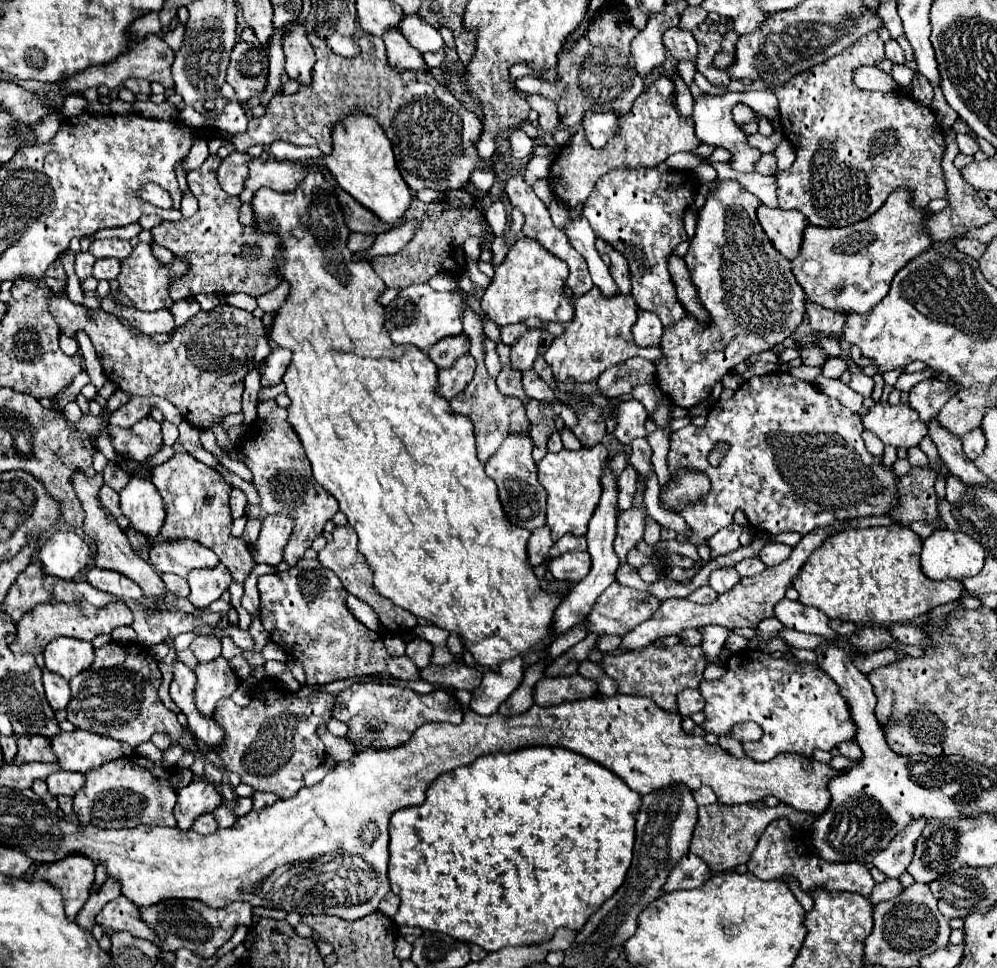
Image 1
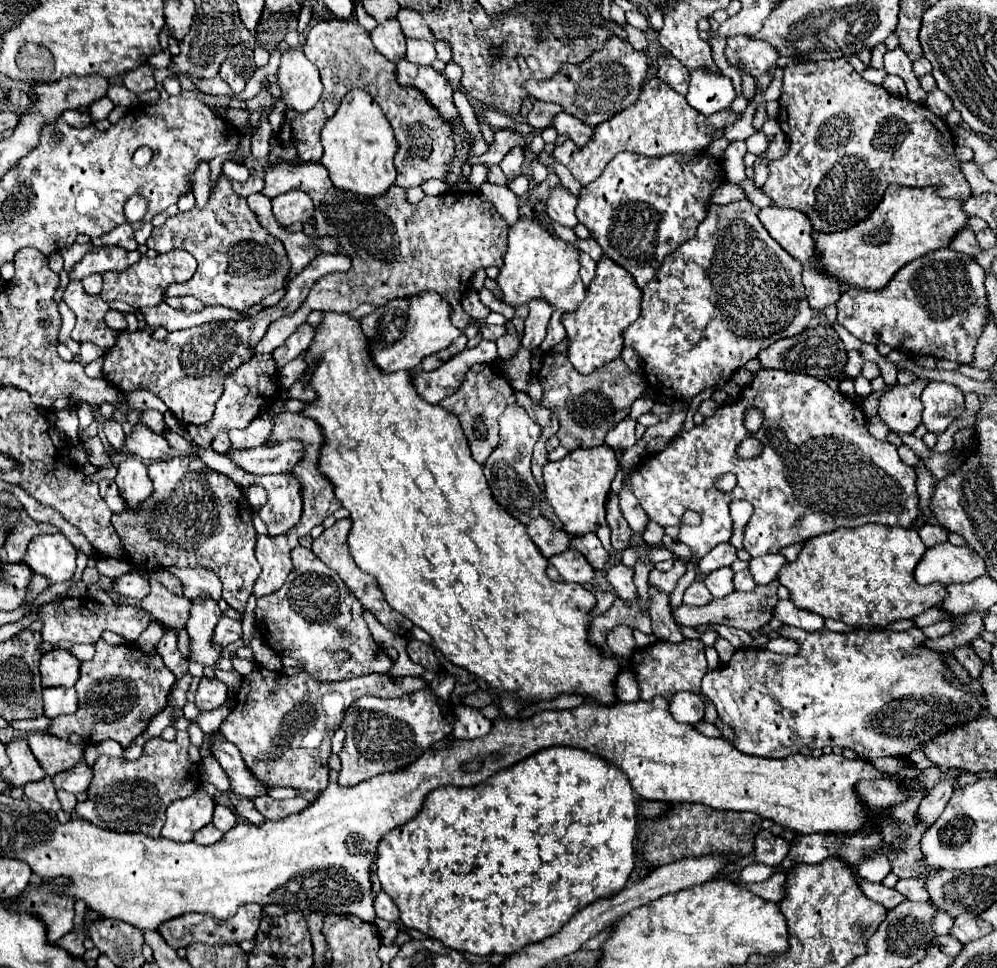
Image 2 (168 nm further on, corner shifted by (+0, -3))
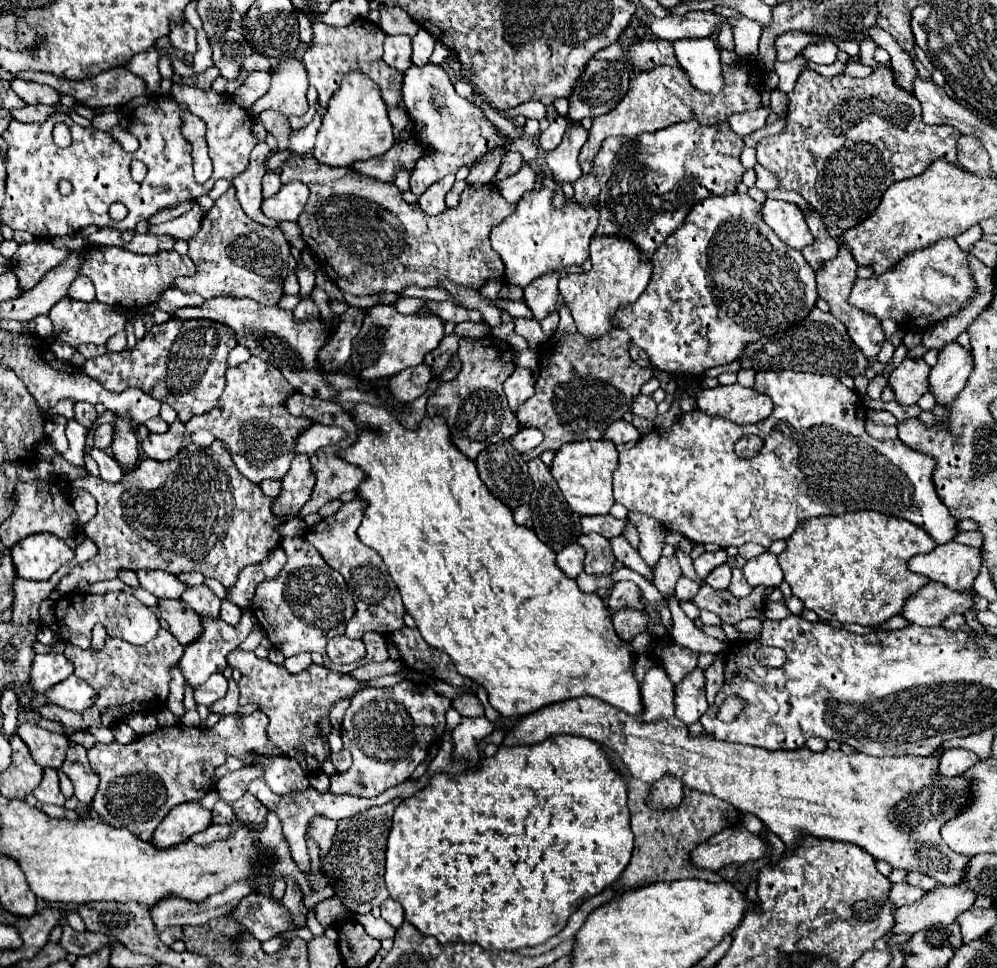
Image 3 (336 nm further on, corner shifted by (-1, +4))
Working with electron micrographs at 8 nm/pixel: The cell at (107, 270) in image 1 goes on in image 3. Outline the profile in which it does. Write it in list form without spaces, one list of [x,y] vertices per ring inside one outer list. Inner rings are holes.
[[[86,275],[78,277],[68,289],[68,297],[78,301],[94,301],[94,283]]]

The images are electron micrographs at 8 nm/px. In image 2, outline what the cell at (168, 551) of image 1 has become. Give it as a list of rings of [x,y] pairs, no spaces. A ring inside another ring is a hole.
[[[167,568],[167,572],[181,580],[183,596],[187,600],[195,600],[199,596],[207,596],[215,602],[221,600],[221,582],[213,572],[205,568]]]

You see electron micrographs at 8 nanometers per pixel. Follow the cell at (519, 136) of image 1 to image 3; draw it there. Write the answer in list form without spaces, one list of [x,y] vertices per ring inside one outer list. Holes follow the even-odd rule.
[[[508,151],[504,157],[502,157],[502,167],[500,167],[500,179],[504,177],[510,177],[510,175],[516,175],[520,171],[520,167],[524,165],[524,159],[520,153],[516,151]]]

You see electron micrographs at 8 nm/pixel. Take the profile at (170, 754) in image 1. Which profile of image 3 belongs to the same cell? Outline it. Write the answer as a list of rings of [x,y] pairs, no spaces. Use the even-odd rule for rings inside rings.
[[[254,711],[244,717],[222,717],[214,727],[160,727],[150,735],[136,737],[130,745],[120,743],[94,743],[94,747],[88,751],[88,759],[96,775],[100,777],[98,793],[94,795],[92,809],[100,815],[102,821],[114,827],[126,827],[142,841],[150,841],[154,829],[160,825],[160,821],[168,815],[168,811],[180,803],[188,801],[200,801],[208,791],[214,789],[214,769],[226,761],[226,751],[230,747],[230,755],[244,761],[244,765],[250,765],[250,753],[262,753],[262,755],[280,755],[280,751],[268,741],[266,737],[266,725],[268,717],[262,711]]]

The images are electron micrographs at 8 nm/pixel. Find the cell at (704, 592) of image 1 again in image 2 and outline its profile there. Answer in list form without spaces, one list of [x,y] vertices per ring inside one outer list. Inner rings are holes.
[[[693,582],[685,594],[683,594],[683,604],[689,604],[689,606],[705,606],[713,596],[709,594],[709,590],[705,588],[703,582]]]

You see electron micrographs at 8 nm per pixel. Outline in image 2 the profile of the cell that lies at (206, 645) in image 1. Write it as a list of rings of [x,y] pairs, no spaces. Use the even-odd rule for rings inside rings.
[[[221,616],[219,622],[217,622],[213,640],[217,640],[217,644],[221,644],[221,646],[229,646],[229,644],[237,642],[237,640],[241,638],[241,634],[243,634],[243,632],[241,632],[241,622],[239,622],[239,620]]]

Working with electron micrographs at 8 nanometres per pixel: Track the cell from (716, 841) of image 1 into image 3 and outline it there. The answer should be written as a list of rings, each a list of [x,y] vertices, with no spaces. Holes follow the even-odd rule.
[[[638,779],[630,781],[628,787],[628,807],[632,813],[632,831],[634,831],[634,853],[632,853],[632,861],[630,865],[624,869],[622,877],[614,883],[614,889],[626,889],[626,887],[634,887],[634,885],[642,885],[642,881],[674,881],[674,879],[695,878],[711,883],[722,881],[718,872],[707,871],[706,869],[698,869],[694,867],[689,860],[689,854],[696,845],[704,843],[706,839],[710,839],[712,835],[720,833],[722,829],[728,827],[738,827],[742,823],[740,819],[740,811],[732,805],[728,805],[726,801],[720,801],[716,797],[692,791],[692,789],[684,789],[684,799],[676,809],[658,809],[654,811],[650,807],[650,793],[652,793],[652,783],[644,783]]]

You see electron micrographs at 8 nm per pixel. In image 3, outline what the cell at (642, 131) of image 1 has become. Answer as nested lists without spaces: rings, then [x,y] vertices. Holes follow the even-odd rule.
[[[740,61],[736,63],[736,67],[724,65],[724,81],[728,83],[728,89],[724,89],[720,95],[704,95],[698,89],[694,89],[688,81],[688,75],[682,69],[658,67],[658,69],[636,73],[630,81],[630,91],[626,93],[626,97],[610,113],[592,119],[588,141],[580,151],[582,171],[590,173],[594,165],[594,157],[606,137],[638,137],[642,133],[654,133],[668,125],[680,121],[692,121],[692,119],[702,125],[718,125],[728,121],[728,117],[734,113],[756,109],[760,105],[760,93],[748,87],[748,77],[754,71],[756,65],[750,61]]]

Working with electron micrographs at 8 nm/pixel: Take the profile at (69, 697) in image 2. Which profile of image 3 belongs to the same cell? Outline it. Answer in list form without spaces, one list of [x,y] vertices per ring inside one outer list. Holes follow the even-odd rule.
[[[70,675],[66,681],[54,685],[54,689],[48,689],[46,697],[48,703],[60,705],[68,711],[84,711],[94,703],[96,693],[88,683],[84,683],[76,675]]]

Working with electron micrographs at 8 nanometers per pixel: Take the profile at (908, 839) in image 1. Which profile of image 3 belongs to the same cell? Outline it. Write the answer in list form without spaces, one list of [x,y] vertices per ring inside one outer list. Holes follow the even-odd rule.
[[[950,749],[944,751],[944,755],[940,757],[940,777],[958,777],[962,775],[966,769],[974,767],[974,763],[978,763],[980,757],[968,749]]]

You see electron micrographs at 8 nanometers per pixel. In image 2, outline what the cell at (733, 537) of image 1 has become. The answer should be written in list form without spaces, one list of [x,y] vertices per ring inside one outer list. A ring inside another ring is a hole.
[[[725,542],[725,544],[719,544],[717,548],[713,548],[709,554],[705,554],[697,562],[697,568],[699,568],[699,574],[707,576],[709,572],[713,572],[717,568],[731,566],[735,560],[737,560],[737,550],[729,542]]]

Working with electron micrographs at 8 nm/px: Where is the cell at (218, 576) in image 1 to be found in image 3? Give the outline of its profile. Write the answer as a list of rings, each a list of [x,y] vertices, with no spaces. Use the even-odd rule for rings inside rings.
[[[247,609],[241,617],[238,627],[230,627],[226,625],[224,621],[216,619],[216,617],[200,617],[202,621],[202,637],[198,637],[198,641],[192,641],[186,649],[184,649],[184,655],[182,655],[182,661],[180,661],[180,669],[184,673],[184,679],[188,685],[192,685],[194,689],[198,685],[202,685],[212,673],[222,673],[226,667],[228,667],[228,661],[226,661],[226,655],[230,651],[234,651],[246,637],[254,629],[256,625],[256,617],[252,610]]]

